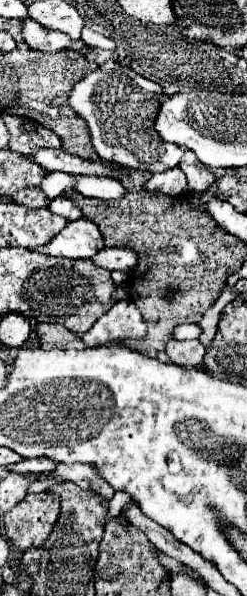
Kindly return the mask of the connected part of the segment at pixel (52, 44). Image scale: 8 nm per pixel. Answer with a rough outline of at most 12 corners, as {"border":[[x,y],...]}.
{"border":[[23,20],[23,40],[31,50],[87,52],[83,40],[45,30]]}

